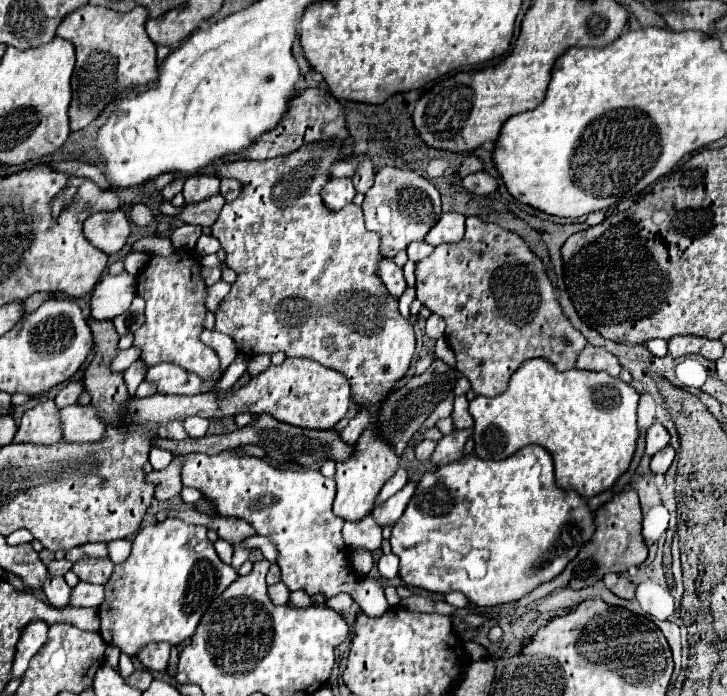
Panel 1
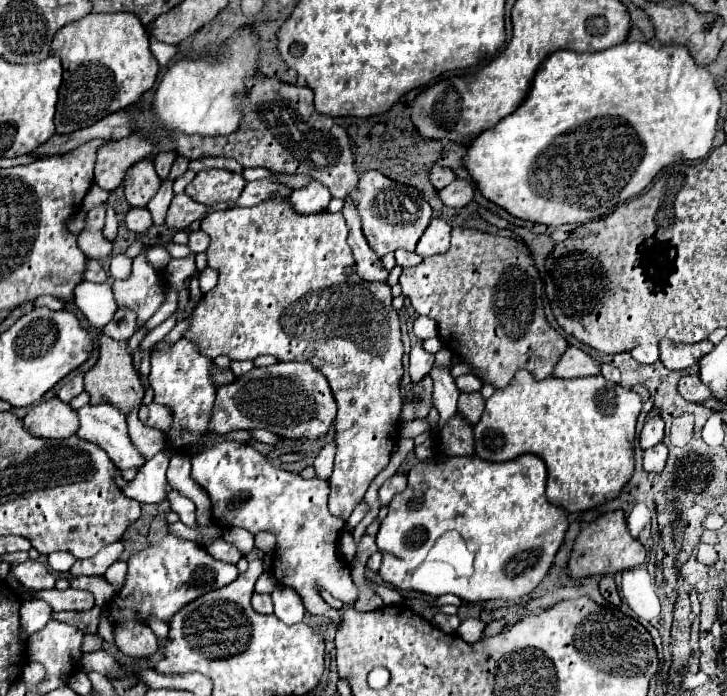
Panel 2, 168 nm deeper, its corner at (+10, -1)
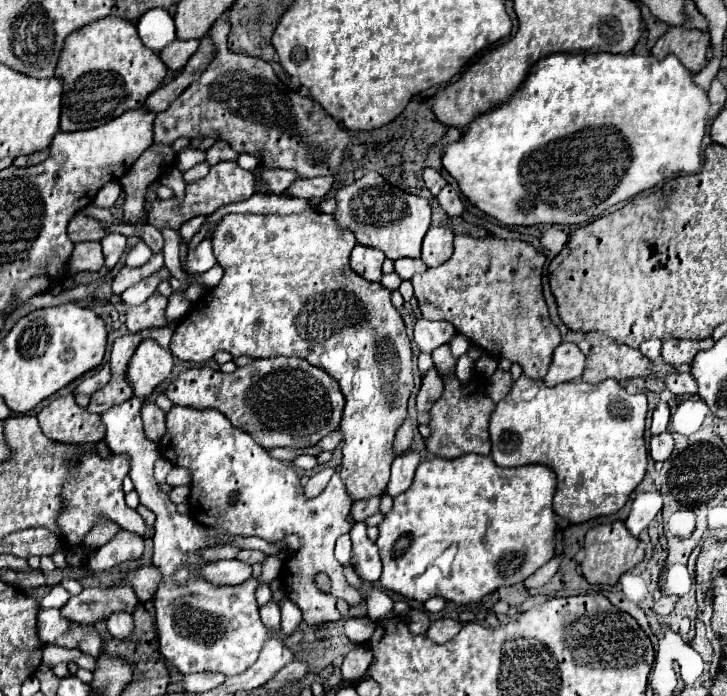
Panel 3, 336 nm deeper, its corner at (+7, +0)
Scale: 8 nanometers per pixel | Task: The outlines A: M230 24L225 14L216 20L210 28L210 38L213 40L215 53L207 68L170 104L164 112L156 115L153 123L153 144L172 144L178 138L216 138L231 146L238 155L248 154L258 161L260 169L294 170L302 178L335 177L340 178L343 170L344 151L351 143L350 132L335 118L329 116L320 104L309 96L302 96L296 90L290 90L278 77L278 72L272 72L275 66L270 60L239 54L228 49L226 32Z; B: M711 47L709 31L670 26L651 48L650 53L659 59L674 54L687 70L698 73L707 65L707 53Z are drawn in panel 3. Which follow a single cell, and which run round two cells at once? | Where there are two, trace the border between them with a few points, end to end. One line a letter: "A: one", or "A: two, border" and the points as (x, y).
A: one
B: one

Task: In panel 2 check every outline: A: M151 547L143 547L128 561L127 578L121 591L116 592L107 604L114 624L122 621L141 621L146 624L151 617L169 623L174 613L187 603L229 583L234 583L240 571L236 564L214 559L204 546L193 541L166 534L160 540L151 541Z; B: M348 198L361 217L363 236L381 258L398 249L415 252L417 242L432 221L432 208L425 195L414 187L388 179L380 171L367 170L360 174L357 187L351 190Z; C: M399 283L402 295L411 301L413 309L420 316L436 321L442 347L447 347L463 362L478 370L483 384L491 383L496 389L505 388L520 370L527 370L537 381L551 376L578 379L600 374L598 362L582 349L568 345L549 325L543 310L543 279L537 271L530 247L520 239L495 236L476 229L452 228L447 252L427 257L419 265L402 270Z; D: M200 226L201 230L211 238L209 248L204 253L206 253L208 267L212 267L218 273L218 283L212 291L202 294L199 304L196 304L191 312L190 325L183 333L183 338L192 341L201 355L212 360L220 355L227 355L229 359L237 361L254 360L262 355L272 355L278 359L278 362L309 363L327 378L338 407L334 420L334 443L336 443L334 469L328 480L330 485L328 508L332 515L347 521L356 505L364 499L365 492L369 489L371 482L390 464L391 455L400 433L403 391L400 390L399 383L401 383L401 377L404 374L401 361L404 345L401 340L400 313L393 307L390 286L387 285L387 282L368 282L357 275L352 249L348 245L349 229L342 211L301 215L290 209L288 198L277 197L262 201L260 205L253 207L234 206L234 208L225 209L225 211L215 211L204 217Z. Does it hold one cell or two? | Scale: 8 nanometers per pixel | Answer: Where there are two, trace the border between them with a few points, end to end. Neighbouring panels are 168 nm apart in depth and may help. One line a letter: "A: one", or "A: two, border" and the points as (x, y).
A: one
B: one
C: two, border (568, 345), (556, 361), (551, 372), (552, 375)
D: one

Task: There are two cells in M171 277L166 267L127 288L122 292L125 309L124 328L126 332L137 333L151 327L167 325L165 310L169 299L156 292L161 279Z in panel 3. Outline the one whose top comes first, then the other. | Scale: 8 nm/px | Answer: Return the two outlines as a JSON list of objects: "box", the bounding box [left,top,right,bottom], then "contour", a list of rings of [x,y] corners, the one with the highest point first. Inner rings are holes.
[{"box":[121,267,171,305],"contour":[[[166,267],[158,269],[156,273],[148,276],[145,280],[124,290],[121,296],[123,303],[128,305],[141,304],[157,290],[161,279],[168,279],[169,277],[171,277],[171,274]]]},{"box":[123,291,169,333],"contour":[[[155,291],[141,304],[128,305],[123,303],[126,307],[124,319],[126,332],[137,333],[147,328],[167,325],[165,310],[169,299]]]}]

